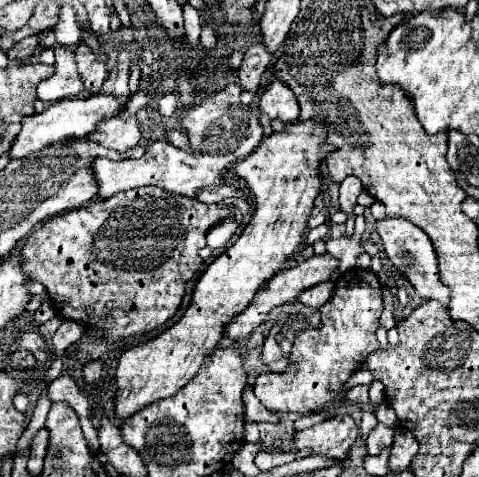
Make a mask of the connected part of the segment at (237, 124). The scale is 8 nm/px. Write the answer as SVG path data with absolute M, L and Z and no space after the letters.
M228 84L216 96L210 96L182 112L180 122L192 142L192 150L174 148L172 144L162 144L160 140L156 140L146 148L146 154L138 160L112 162L108 158L96 158L92 162L92 176L98 184L96 198L106 200L122 190L142 186L158 186L172 194L194 198L198 188L222 184L230 168L236 162L244 160L262 140L262 124L256 118L256 110L244 106L240 102L240 94L242 88L238 84Z

